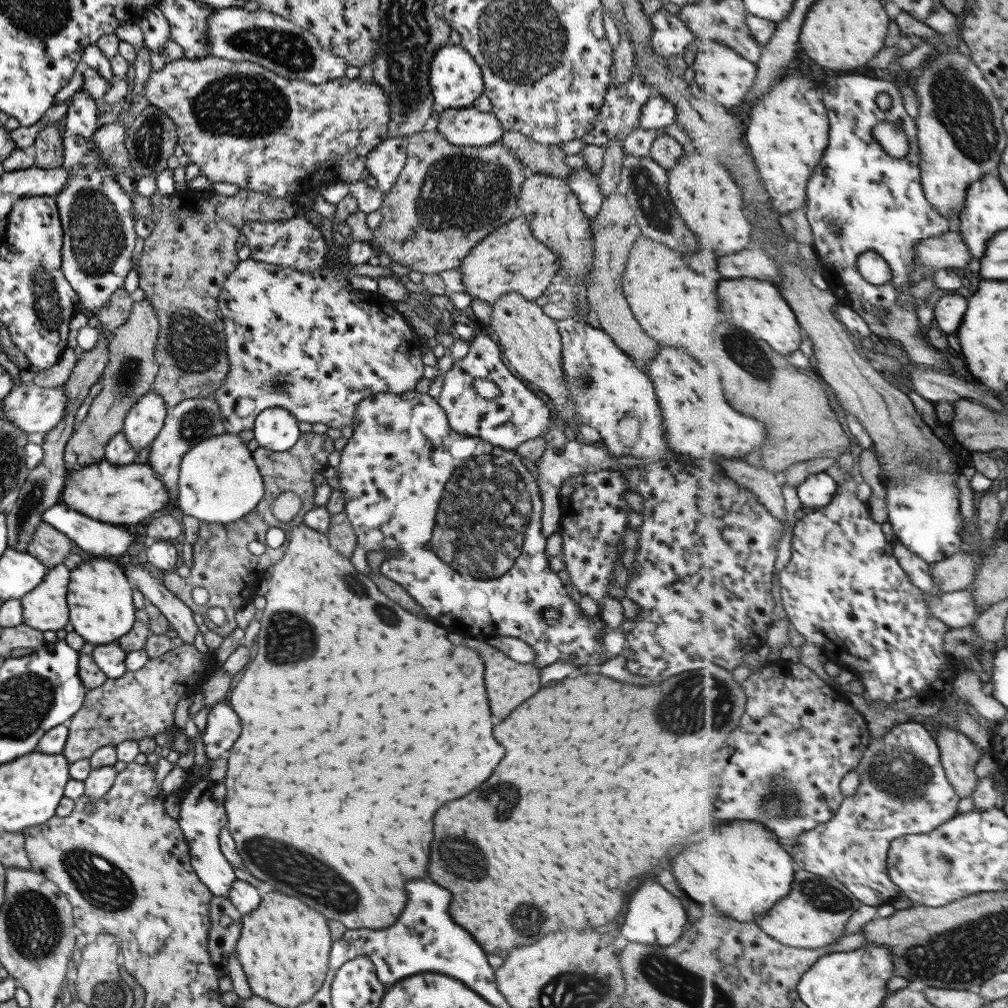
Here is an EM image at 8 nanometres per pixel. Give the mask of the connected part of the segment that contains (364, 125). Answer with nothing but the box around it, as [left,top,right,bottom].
[144,57,389,198]

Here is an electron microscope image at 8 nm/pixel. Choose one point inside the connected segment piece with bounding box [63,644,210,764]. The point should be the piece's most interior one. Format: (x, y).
(140, 704)

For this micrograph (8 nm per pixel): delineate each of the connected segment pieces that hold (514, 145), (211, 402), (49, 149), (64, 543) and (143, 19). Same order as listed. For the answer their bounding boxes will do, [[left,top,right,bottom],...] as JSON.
[[500,130,575,179],[147,396,226,490],[35,123,63,169],[27,522,72,568],[137,6,171,59]]

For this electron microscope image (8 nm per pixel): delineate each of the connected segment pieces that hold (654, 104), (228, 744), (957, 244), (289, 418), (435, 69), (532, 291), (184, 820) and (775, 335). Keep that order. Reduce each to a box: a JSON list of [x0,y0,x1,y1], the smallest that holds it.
[[639,96,676,130],[202,702,240,761],[916,231,974,272],[254,408,301,452],[429,42,485,110],[458,215,560,305],[177,772,237,897],[720,277,804,357]]

